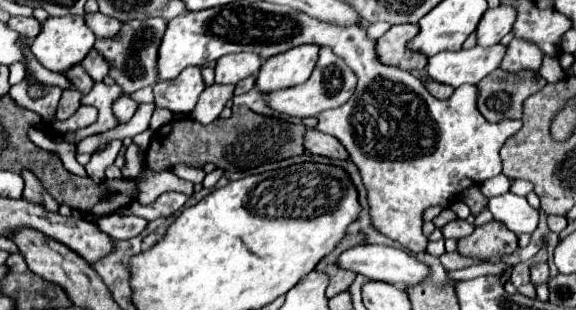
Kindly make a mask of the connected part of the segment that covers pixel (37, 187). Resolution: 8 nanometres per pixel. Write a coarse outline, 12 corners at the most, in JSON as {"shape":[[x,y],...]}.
{"shape":[[23,170],[23,198],[43,200],[47,208],[59,210],[57,200],[43,188],[31,170]]}

